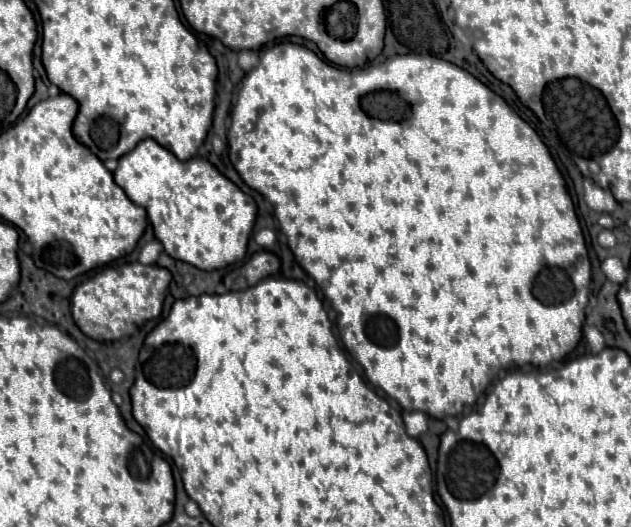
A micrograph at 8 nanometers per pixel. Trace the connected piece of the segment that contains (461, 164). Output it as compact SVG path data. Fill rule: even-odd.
M287 40L264 48L259 58L259 66L245 74L231 112L229 160L243 182L273 204L281 232L289 238L289 248L299 266L321 284L325 298L337 312L337 328L345 348L363 366L373 386L383 388L403 410L421 410L431 418L459 416L465 406L475 404L501 370L527 364L541 368L563 360L579 344L591 282L591 262L581 226L547 146L501 96L463 68L429 54L393 56L377 66L353 68L349 74L345 68L329 66L315 52ZM399 108L401 112L405 108L405 116L397 120Z

